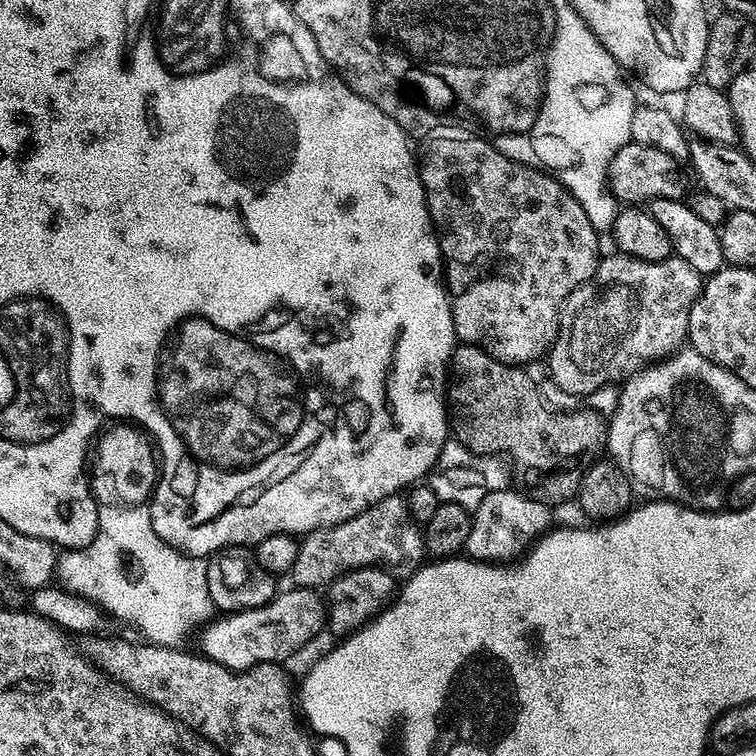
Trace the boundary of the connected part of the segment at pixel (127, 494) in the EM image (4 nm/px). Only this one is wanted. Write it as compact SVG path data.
M103 413L95 423L94 434L83 450L82 468L87 474L87 482L92 487L92 497L96 499L97 509L114 508L120 512L133 513L134 510L148 510L150 522L156 521L158 508L156 501L161 482L167 472L167 463L163 457L164 444L160 445L159 435L154 426L142 424L140 418L123 418L123 416Z

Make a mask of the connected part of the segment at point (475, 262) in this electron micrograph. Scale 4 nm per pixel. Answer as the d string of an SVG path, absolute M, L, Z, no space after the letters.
M455 126L439 128L437 132L432 132L419 141L420 148L418 144L420 181L424 187L428 212L432 215L432 222L440 242L446 287L452 301L452 321L454 322L456 339L465 344L473 344L476 348L481 348L486 354L490 354L503 364L528 366L531 360L536 360L539 356L541 359L555 342L560 329L560 309L564 306L564 299L578 286L586 283L596 272L596 267L600 265L602 259L602 251L600 252L601 237L594 226L590 224L582 206L553 176L540 171L539 168L532 168L529 164L519 164L510 158L506 158L506 154L497 150L495 143L489 142L483 135L477 134L475 131L472 132L467 132L464 128L455 128Z

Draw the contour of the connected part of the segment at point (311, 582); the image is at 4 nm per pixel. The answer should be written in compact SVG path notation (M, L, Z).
M397 494L382 498L373 508L329 528L315 528L300 540L298 558L290 573L297 588L327 589L332 581L354 568L385 568L394 578L407 578L426 560L424 534L413 519L408 501Z

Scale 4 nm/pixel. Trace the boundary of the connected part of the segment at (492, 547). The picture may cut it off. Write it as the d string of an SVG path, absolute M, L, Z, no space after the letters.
M497 486L489 490L486 498L482 498L480 505L474 509L470 535L466 537L464 547L464 552L471 559L489 562L511 561L525 551L524 536L539 538L549 531L553 523L553 509L541 500L534 500L527 494L517 492L507 492L504 486Z

